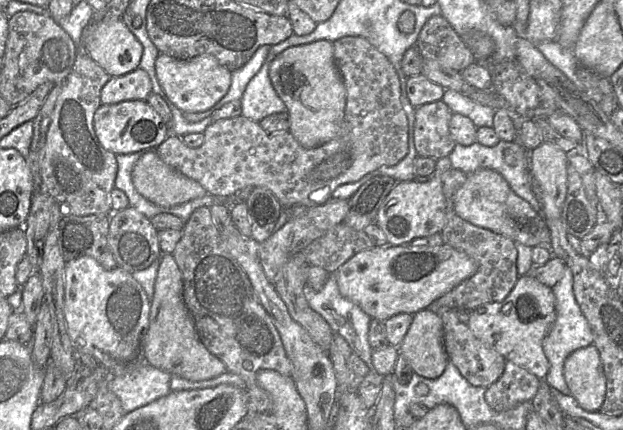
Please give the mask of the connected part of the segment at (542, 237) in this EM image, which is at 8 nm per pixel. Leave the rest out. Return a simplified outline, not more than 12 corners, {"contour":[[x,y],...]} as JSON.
{"contour":[[491,169],[453,199],[465,221],[550,250],[543,215]]}

